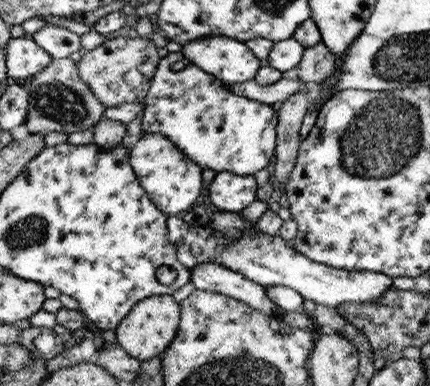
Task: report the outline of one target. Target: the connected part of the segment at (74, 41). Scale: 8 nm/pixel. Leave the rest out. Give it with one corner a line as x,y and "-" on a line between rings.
43,24
42,28
30,34
53,59
70,57
74,52
83,51
80,36
65,27

